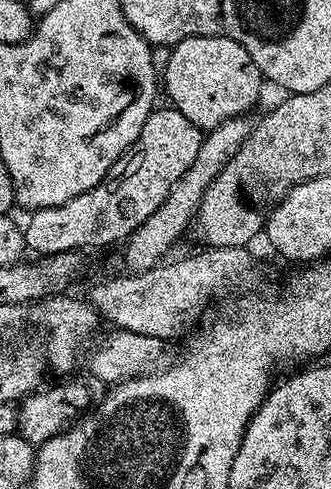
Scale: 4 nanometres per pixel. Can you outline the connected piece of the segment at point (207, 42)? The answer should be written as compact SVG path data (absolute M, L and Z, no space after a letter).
M198 36L197 38L187 38L182 40L177 46L171 47L172 55L170 62L162 69L162 90L168 93L171 105L186 120L190 120L201 131L213 130L216 126L221 126L226 120L239 118L247 115L248 109L260 98L260 82L262 75L260 69L250 60L250 52L242 48L229 38L215 38L214 36Z

